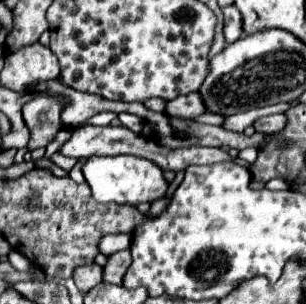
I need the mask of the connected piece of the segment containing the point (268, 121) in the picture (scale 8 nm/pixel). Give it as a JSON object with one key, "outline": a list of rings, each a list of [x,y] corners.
{"outline":[[[268,115],[268,117],[260,117],[254,121],[254,129],[262,131],[262,133],[278,133],[286,127],[288,117],[286,115]]]}

